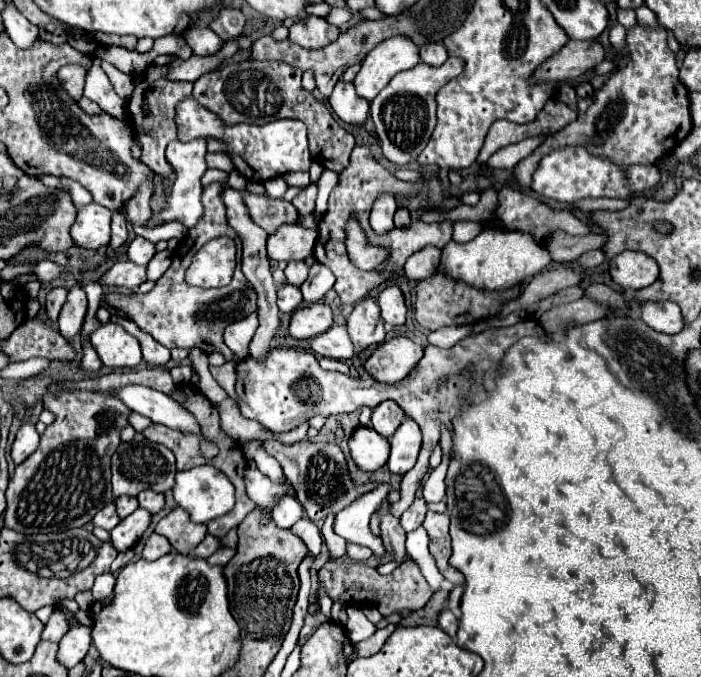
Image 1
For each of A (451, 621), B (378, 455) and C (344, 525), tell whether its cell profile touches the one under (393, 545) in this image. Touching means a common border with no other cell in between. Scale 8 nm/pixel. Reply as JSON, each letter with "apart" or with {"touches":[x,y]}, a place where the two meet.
{"A":"apart","B":"apart","C":{"touches":[383,547]}}

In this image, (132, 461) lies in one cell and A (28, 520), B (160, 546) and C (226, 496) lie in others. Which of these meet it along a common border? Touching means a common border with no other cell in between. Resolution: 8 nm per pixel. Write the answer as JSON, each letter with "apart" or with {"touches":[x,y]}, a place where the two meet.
{"A":{"touches":[110,471]},"B":"apart","C":{"touches":[174,480]}}

